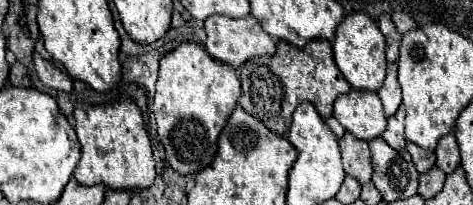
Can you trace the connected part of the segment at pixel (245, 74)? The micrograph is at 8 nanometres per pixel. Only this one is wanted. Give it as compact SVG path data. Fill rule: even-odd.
M312 39L304 49L288 41L278 41L272 57L252 57L238 69L238 73L242 81L240 107L260 119L276 135L284 135L290 129L292 113L300 103L312 103L320 117L326 119L332 115L334 99L350 91L348 81L334 63L332 45L326 39Z

